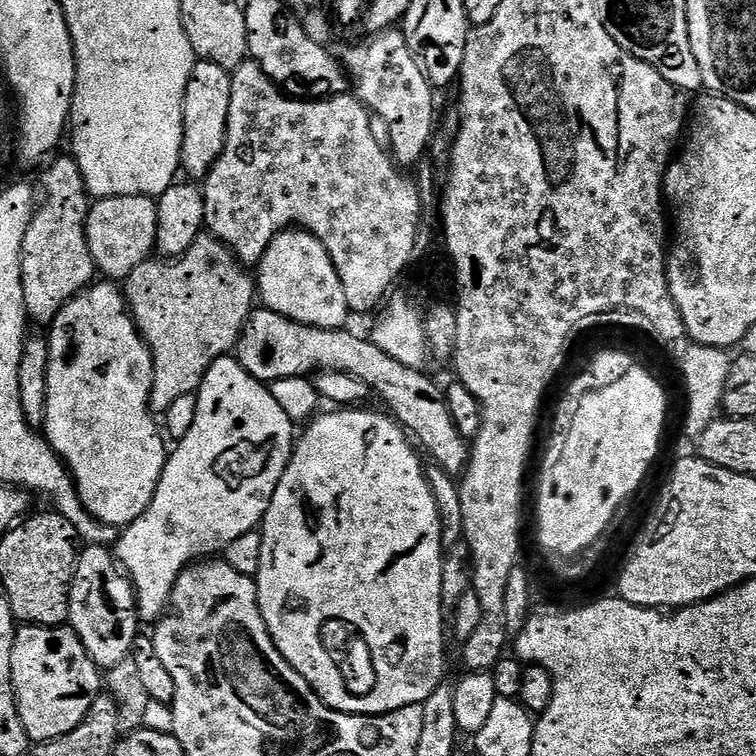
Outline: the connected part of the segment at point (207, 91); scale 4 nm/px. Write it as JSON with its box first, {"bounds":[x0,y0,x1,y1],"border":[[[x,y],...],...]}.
{"bounds":[180,59,232,182],"border":[[[197,59],[190,70],[190,82],[186,82],[186,94],[182,106],[184,137],[180,151],[180,167],[189,181],[200,182],[218,162],[226,146],[226,126],[230,114],[232,74],[214,62]]]}

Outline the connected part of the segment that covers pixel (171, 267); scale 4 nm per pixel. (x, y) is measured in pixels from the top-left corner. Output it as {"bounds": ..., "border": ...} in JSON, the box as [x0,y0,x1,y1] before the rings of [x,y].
{"bounds":[122,234,258,414],"border":[[[201,234],[186,254],[175,258],[150,258],[142,262],[142,266],[130,270],[128,277],[122,281],[122,291],[136,329],[152,355],[154,378],[148,407],[156,414],[170,410],[176,399],[199,392],[206,370],[210,370],[218,358],[229,355],[240,341],[248,316],[254,311],[252,299],[255,301],[258,296],[253,273],[219,238],[211,234]]]}

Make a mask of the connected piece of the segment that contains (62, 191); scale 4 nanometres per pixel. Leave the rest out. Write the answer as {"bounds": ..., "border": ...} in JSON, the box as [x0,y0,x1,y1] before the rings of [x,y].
{"bounds":[22,154,98,325],"border":[[[68,154],[59,156],[40,176],[39,191],[44,191],[48,197],[39,201],[26,230],[26,238],[22,238],[22,294],[33,325],[52,325],[62,306],[71,302],[98,276],[96,263],[94,258],[90,258],[90,246],[86,242],[86,218],[90,207],[88,188],[75,159]]]}

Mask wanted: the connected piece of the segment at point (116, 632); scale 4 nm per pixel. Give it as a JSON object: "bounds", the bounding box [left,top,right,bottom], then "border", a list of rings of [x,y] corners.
{"bounds":[68,546,142,670],"border":[[[88,546],[79,553],[76,561],[76,573],[72,579],[72,589],[70,590],[68,624],[72,631],[78,634],[82,646],[88,651],[97,668],[107,670],[118,666],[118,662],[131,657],[132,647],[135,646],[136,638],[142,632],[142,628],[140,628],[142,621],[136,607],[136,590],[132,586],[132,581],[128,579],[128,573],[120,567],[112,548]]]}

